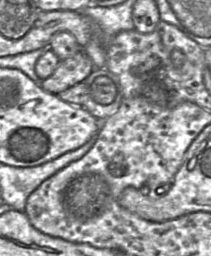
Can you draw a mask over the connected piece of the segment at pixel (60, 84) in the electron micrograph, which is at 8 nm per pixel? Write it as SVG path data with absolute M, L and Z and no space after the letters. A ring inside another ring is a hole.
M83 49L74 56L59 62L54 73L41 80L41 87L48 93L60 94L66 89L84 82L95 70L92 60Z

